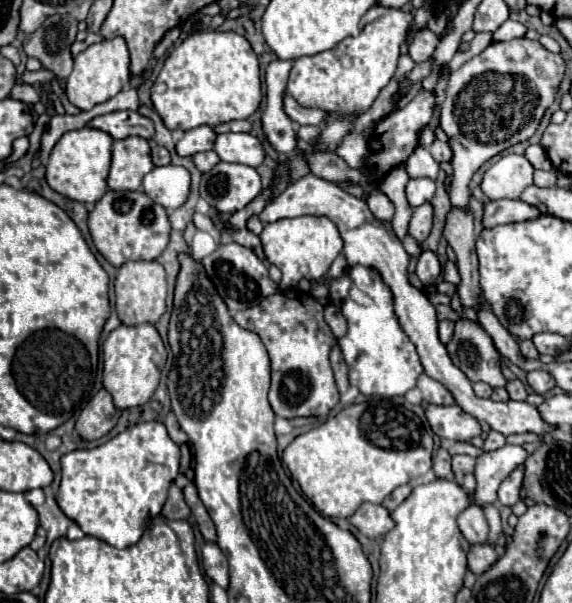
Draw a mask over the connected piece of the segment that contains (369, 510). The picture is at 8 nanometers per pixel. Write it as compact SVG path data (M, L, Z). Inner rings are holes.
M361 504L357 512L349 518L349 522L367 538L379 538L393 528L393 520L383 506L377 504Z

